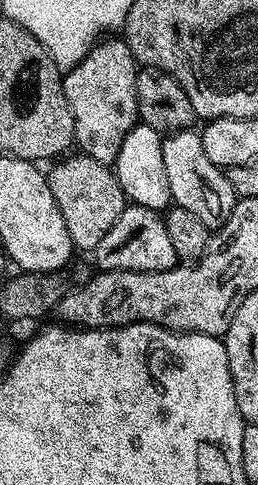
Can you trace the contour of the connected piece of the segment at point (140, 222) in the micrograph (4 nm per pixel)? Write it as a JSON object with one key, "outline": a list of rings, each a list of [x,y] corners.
{"outline":[[[129,204],[115,218],[115,226],[103,234],[103,242],[95,249],[96,256],[96,267],[102,272],[158,272],[176,268],[179,263],[175,246],[171,246],[171,237],[167,235],[164,215],[138,204]]]}

